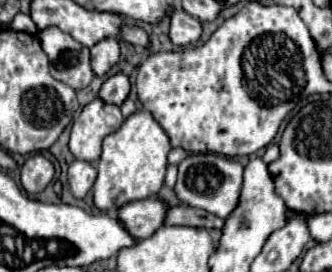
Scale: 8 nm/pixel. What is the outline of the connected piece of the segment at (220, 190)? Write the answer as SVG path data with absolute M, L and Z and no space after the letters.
M189 154L179 164L179 178L175 184L175 192L183 204L207 210L219 218L229 216L233 208L237 208L237 200L241 198L241 180L243 180L243 164L235 160L227 160L217 154Z

